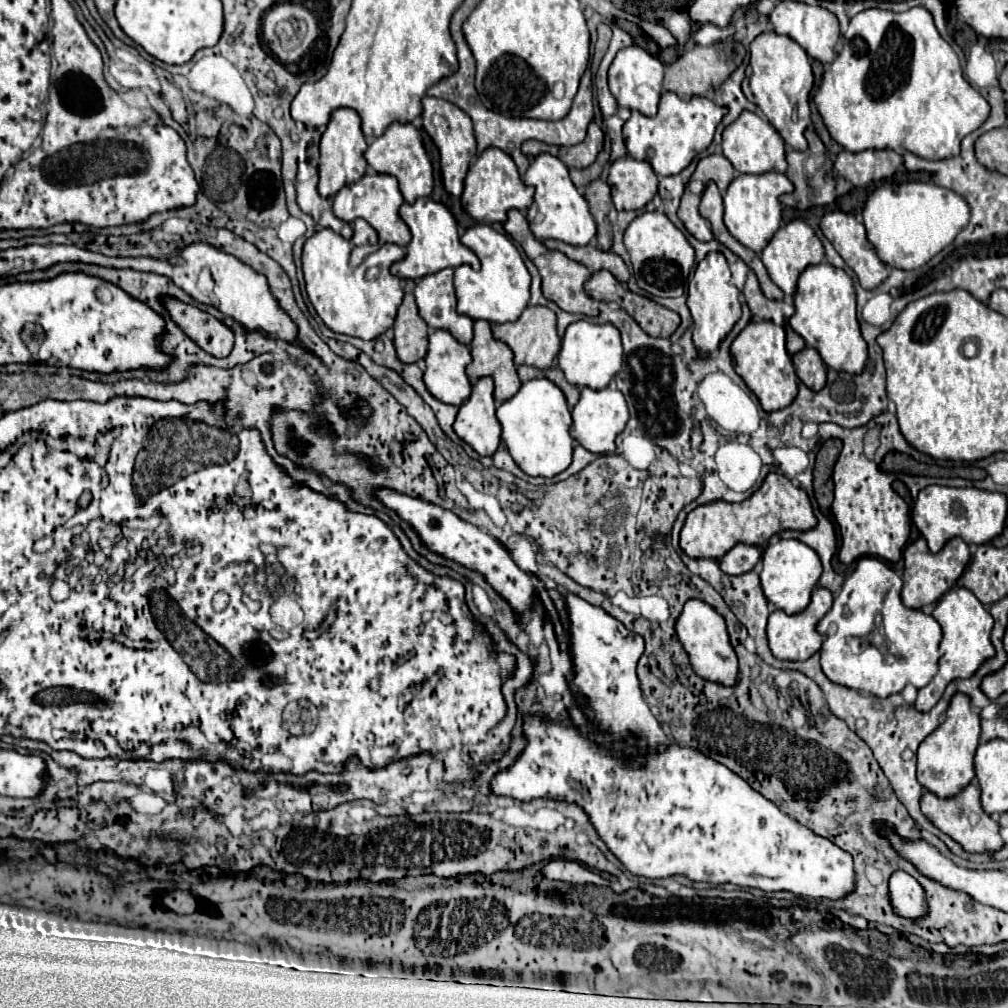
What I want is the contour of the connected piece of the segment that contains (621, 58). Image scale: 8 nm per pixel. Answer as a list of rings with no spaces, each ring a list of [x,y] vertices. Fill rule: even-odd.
[[[637,45],[621,49],[609,67],[609,89],[617,99],[617,105],[627,107],[631,111],[639,111],[647,117],[657,113],[661,85],[663,85],[663,63]]]

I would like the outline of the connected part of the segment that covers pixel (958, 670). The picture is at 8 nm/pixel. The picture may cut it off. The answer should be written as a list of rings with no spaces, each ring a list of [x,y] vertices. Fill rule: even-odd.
[[[955,587],[951,591],[947,591],[937,603],[935,609],[931,613],[935,617],[935,621],[941,625],[943,629],[943,641],[941,641],[941,659],[939,659],[939,671],[937,675],[931,679],[931,683],[923,689],[919,689],[917,693],[917,701],[915,701],[915,709],[917,711],[929,711],[931,707],[935,707],[935,703],[941,699],[945,687],[959,677],[971,677],[983,661],[995,657],[995,647],[991,643],[991,629],[993,629],[993,617],[991,613],[985,609],[985,605],[981,605],[981,601],[965,587]]]

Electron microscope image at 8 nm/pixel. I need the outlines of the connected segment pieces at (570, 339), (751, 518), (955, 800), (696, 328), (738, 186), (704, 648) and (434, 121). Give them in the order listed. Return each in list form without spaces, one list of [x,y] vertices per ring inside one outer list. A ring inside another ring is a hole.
[[[575,321],[567,327],[557,357],[557,365],[563,369],[571,385],[591,387],[591,389],[605,389],[609,381],[619,373],[621,361],[623,361],[623,347],[621,347],[619,329],[611,323],[597,325],[589,321]]]
[[[769,473],[763,485],[745,501],[741,503],[727,503],[727,501],[713,501],[707,505],[695,507],[681,529],[681,549],[693,559],[721,559],[733,545],[747,543],[747,545],[763,545],[771,535],[797,529],[809,531],[817,523],[813,515],[813,507],[809,495],[795,487],[785,475]]]
[[[969,783],[967,787],[963,787],[959,791],[959,795],[951,797],[951,799],[939,799],[935,793],[925,791],[921,795],[921,811],[923,815],[937,827],[941,829],[945,835],[949,835],[951,839],[955,839],[967,853],[983,853],[983,851],[997,851],[1003,847],[1003,839],[999,835],[999,825],[997,821],[993,821],[983,809],[981,809],[981,799],[979,799],[979,789]],[[965,809],[963,815],[959,815],[959,811]]]
[[[707,253],[703,261],[699,261],[695,275],[689,283],[687,291],[687,307],[693,315],[693,343],[699,347],[701,355],[713,353],[723,337],[733,329],[733,325],[741,317],[741,303],[739,303],[739,289],[731,283],[731,271],[723,253]]]
[[[761,173],[761,175],[739,175],[733,179],[733,183],[727,187],[723,201],[725,201],[725,225],[729,229],[729,233],[743,243],[745,247],[753,249],[757,255],[761,255],[763,247],[771,241],[771,237],[775,235],[775,231],[781,225],[781,201],[779,197],[783,193],[793,193],[793,183],[787,179],[787,175],[783,173]]]
[[[697,599],[687,601],[683,607],[683,613],[677,619],[677,635],[689,655],[693,671],[699,677],[703,677],[705,681],[727,685],[727,687],[737,685],[737,681],[739,681],[737,655],[729,641],[725,619],[713,607],[707,607],[707,603],[697,601]]]
[[[425,97],[423,99],[423,127],[429,133],[429,137],[435,141],[439,155],[441,155],[441,173],[443,173],[443,183],[445,189],[453,197],[461,197],[463,193],[463,181],[469,169],[469,161],[477,151],[475,143],[475,133],[473,133],[473,121],[471,117],[455,107],[453,103],[437,97]]]

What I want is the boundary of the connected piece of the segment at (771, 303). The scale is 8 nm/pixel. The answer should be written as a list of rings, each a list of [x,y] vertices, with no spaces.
[[[749,271],[749,275],[747,275],[743,295],[745,295],[745,301],[751,309],[751,313],[753,313],[754,321],[768,320],[784,326],[795,312],[794,305],[789,302],[767,299],[763,295],[753,271]]]

